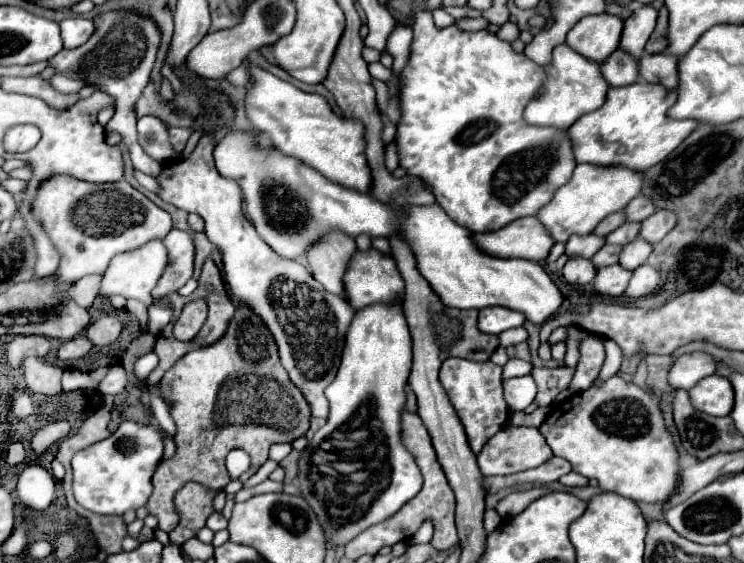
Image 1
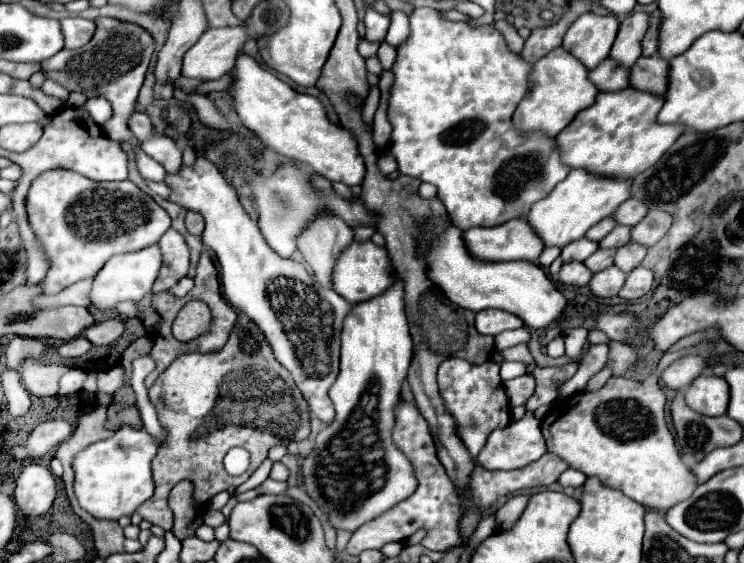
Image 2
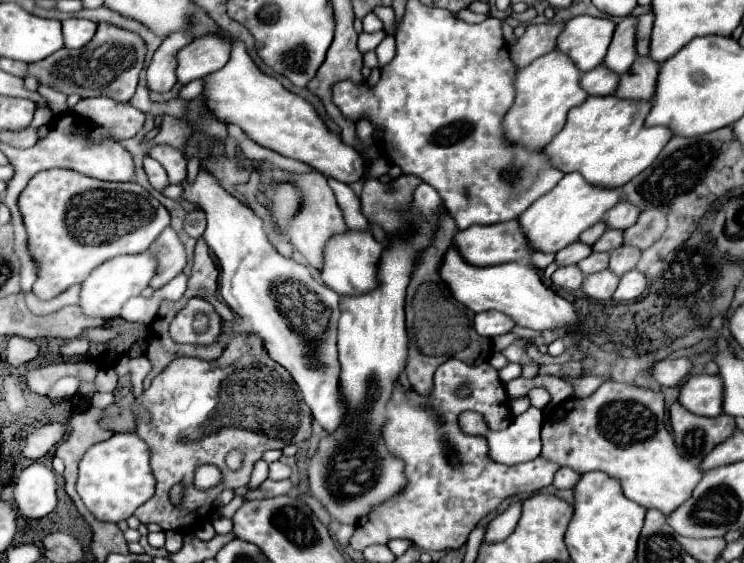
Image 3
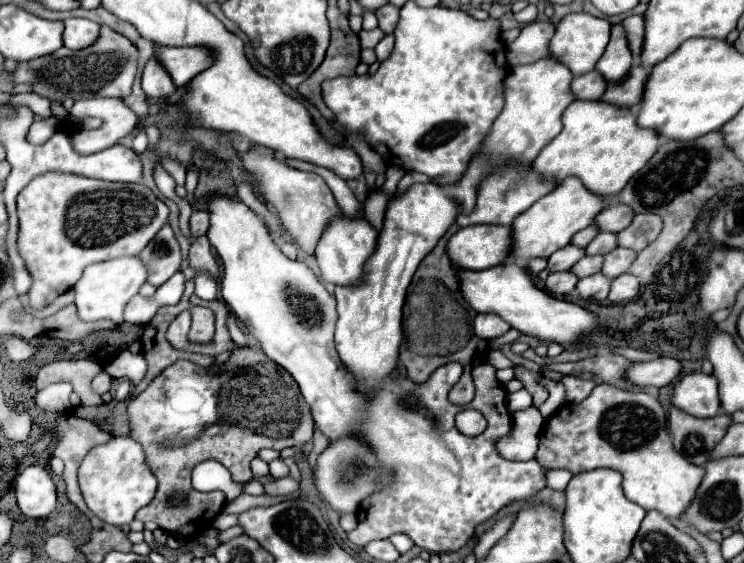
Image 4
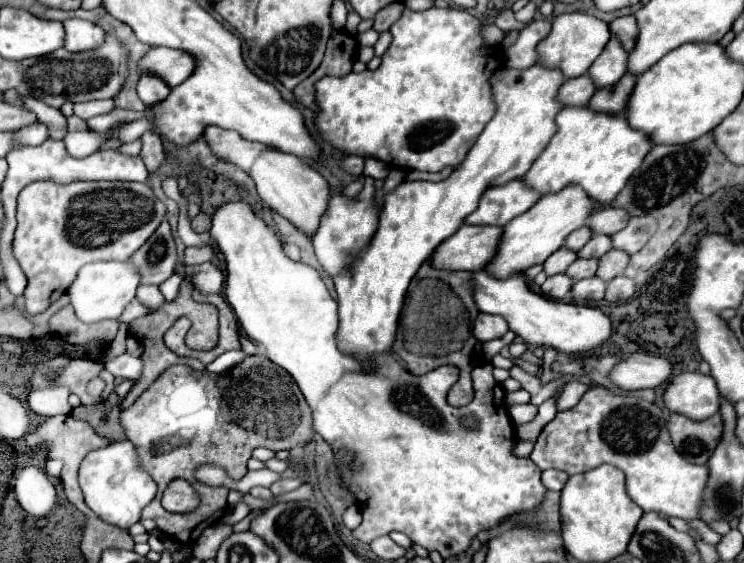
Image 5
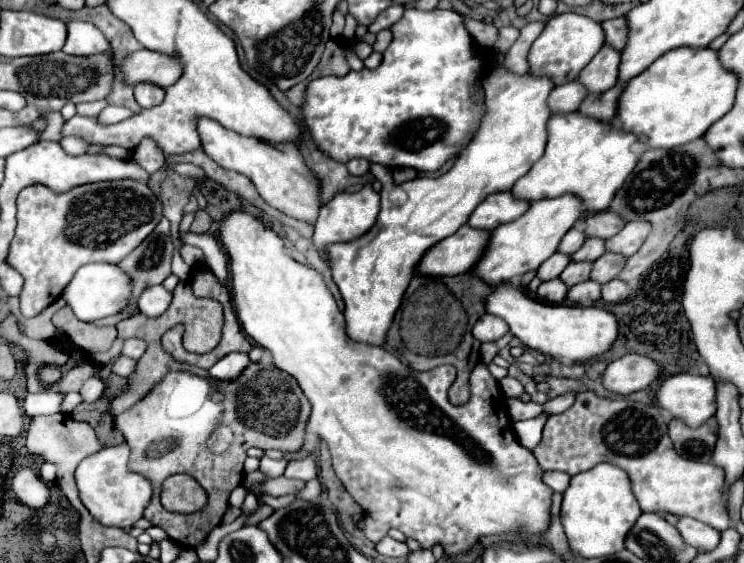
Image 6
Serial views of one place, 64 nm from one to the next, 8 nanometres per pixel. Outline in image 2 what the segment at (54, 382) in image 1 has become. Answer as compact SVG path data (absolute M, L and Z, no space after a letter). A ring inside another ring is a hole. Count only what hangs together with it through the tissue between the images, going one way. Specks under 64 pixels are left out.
M24 360L22 366L22 382L26 390L34 396L52 396L50 392L58 392L58 380L68 366L58 364L36 364L32 360Z

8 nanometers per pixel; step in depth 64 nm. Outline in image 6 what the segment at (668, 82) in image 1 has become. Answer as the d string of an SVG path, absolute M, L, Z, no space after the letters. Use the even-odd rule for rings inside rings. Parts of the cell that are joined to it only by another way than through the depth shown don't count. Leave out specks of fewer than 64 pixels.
M618 82L614 88L610 88L604 94L592 94L584 100L584 104L580 104L578 112L604 120L604 122L612 122L616 118L616 110L618 110L618 98L620 92L624 88L624 82Z

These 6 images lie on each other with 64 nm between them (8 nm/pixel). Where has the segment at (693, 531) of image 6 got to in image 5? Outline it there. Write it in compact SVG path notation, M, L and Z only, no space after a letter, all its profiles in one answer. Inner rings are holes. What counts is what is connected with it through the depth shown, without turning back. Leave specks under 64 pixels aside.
M690 520L690 526L696 530L696 534L700 534L702 538L704 538L704 542L708 542L708 544L718 544L720 542L720 534L716 534L708 524L704 524L704 522L698 522L698 520Z

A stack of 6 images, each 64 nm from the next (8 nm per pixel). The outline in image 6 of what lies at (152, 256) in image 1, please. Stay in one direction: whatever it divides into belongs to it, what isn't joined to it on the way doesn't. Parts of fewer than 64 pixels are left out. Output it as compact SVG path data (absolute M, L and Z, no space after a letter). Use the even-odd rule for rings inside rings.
M104 262L82 266L62 292L62 298L74 310L76 318L82 322L94 322L122 312L124 306L130 302L130 296L132 296L132 278L118 264Z

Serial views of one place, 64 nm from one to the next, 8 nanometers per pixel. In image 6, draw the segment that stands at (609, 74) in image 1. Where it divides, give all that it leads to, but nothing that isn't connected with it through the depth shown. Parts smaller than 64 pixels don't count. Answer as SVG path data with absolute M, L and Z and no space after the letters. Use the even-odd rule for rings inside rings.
M572 80L556 86L548 98L548 104L554 114L560 114L560 112L566 114L576 110L586 96L588 96L588 90L584 88L584 84L580 84L578 80Z

